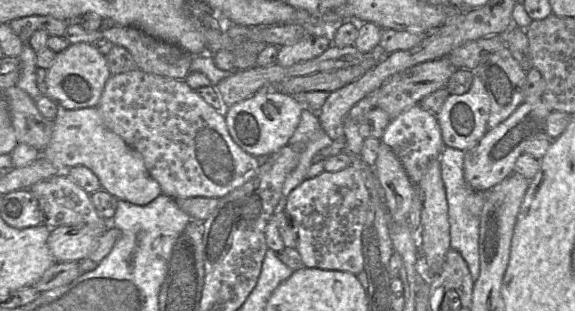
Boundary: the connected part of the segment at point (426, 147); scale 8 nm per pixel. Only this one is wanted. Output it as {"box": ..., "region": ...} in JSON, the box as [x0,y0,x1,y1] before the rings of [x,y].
{"box":[380,104,445,185],"region":[[[420,104],[392,119],[380,140],[392,149],[415,185],[421,181],[430,162],[440,158],[445,147],[436,114],[423,109]]]}

